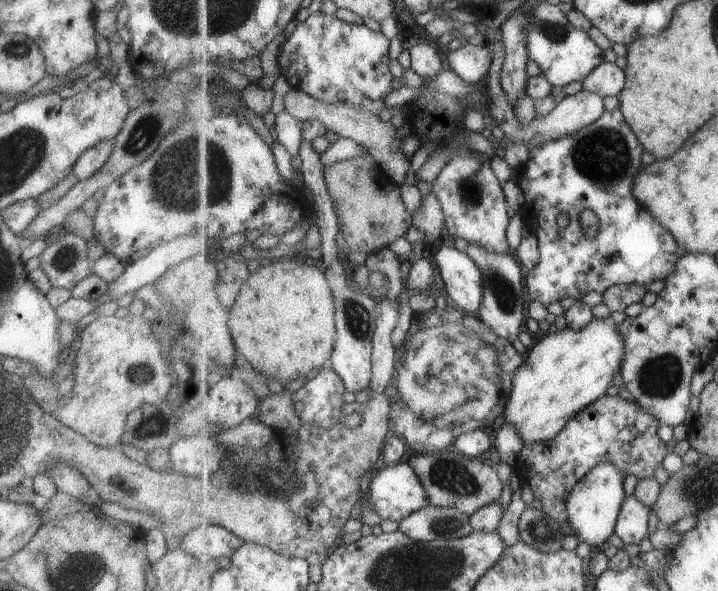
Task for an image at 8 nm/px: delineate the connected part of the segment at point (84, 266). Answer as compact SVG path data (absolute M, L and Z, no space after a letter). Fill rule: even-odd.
M62 232L56 240L48 239L47 245L40 254L42 270L49 276L53 287L62 287L71 290L92 272L92 261L87 255L86 241L76 233Z

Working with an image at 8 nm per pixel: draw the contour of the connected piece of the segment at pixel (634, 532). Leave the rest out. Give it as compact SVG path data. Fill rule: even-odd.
M632 494L625 500L617 524L617 534L625 544L639 545L650 536L652 509L636 494Z

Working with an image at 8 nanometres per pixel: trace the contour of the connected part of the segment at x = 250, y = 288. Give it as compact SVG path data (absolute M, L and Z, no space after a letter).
M299 257L264 262L262 268L250 275L244 285L235 307L231 310L229 325L241 358L248 360L258 373L268 378L274 377L283 384L306 378L312 370L321 370L334 354L339 339L335 292L326 271L300 260Z

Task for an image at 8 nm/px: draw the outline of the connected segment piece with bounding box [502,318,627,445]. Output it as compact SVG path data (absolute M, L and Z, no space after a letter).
M595 318L581 331L568 326L549 334L528 350L526 362L515 374L504 424L516 427L526 445L554 440L579 412L608 394L626 355L625 336L611 318Z

